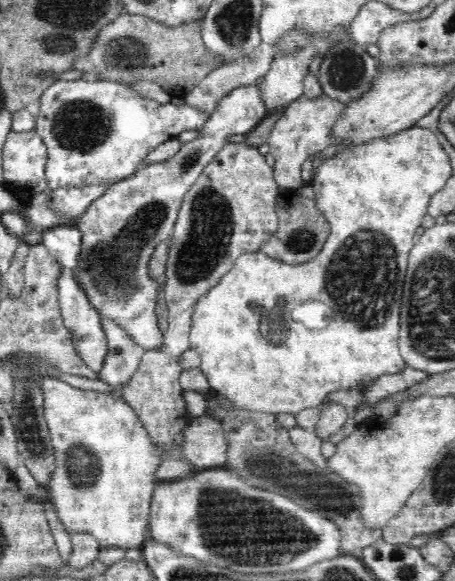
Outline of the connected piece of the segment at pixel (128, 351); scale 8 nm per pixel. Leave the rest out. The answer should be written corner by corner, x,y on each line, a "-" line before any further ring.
101,316
101,325
107,335
108,351
103,368
97,374
98,379
111,387
123,387
133,378
145,351
113,320

